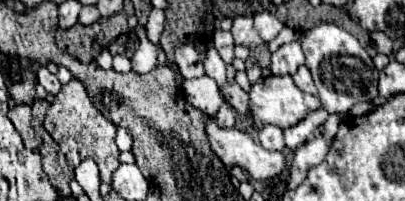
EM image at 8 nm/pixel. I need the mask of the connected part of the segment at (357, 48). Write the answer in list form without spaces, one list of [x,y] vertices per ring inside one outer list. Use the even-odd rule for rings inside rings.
[[[323,22],[303,32],[299,36],[299,42],[305,52],[305,64],[313,74],[321,106],[327,112],[337,112],[347,116],[351,106],[355,106],[357,102],[371,102],[377,96],[379,72],[373,66],[373,60],[369,58],[369,54],[357,42],[357,38],[351,36],[347,30],[335,24]]]

